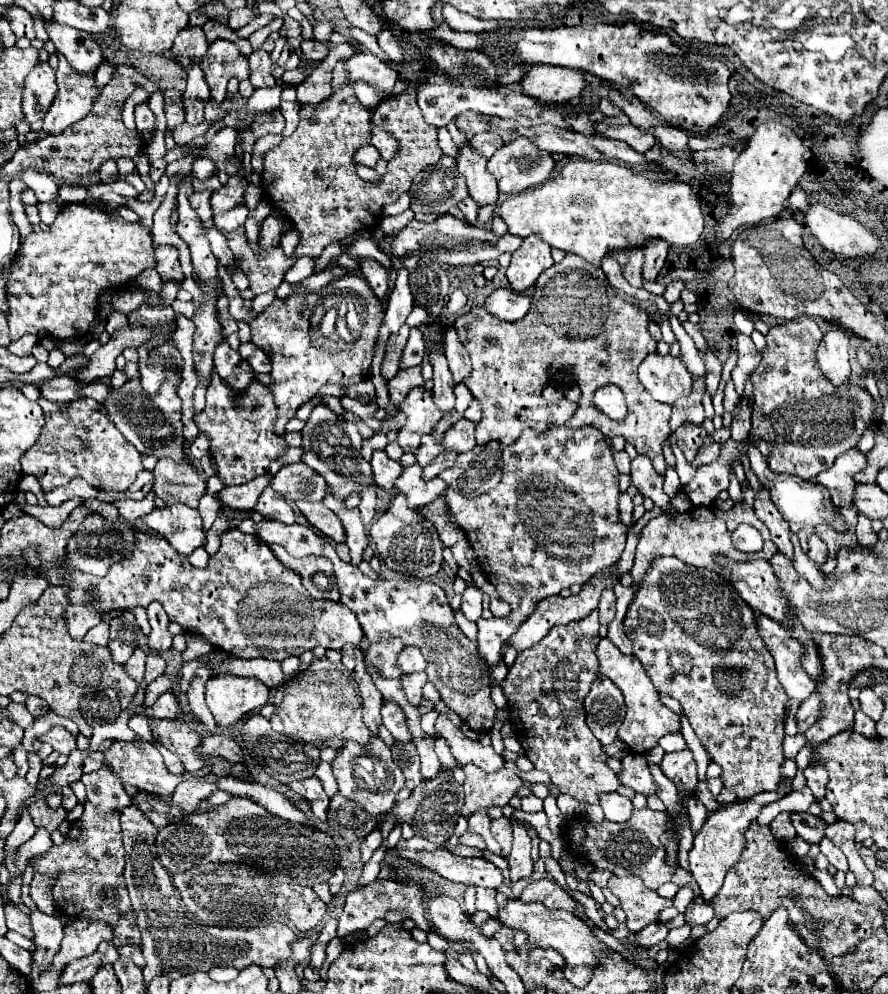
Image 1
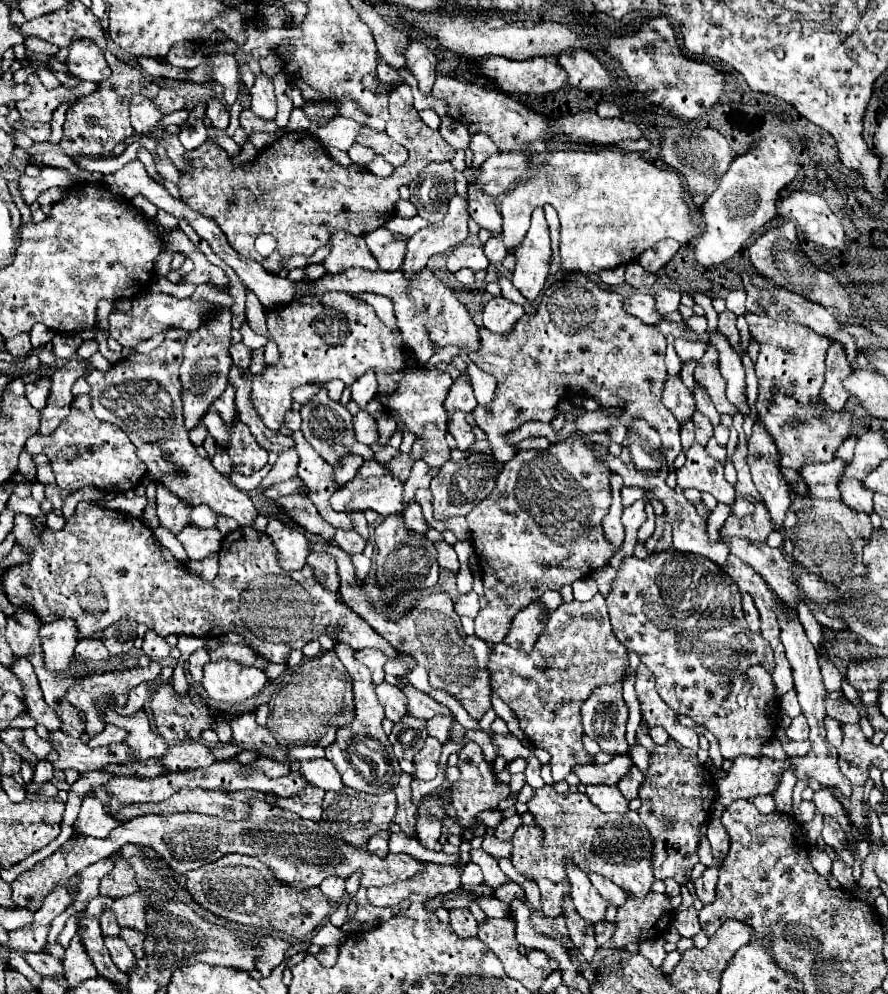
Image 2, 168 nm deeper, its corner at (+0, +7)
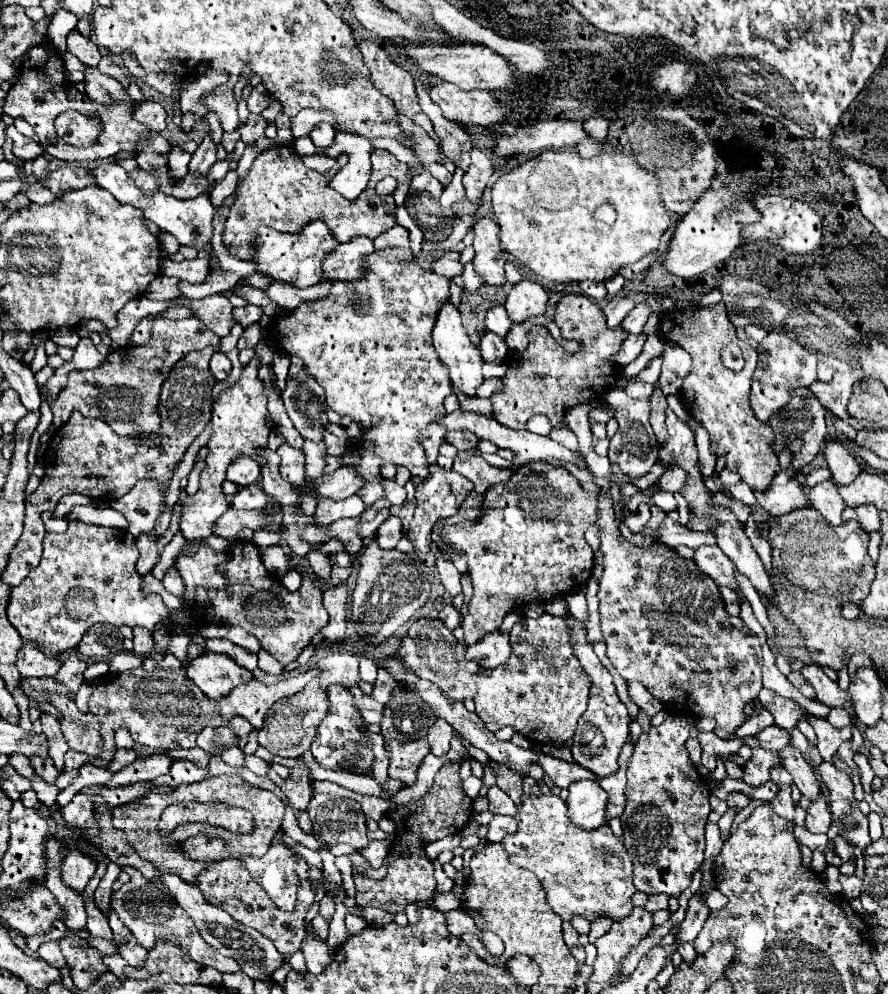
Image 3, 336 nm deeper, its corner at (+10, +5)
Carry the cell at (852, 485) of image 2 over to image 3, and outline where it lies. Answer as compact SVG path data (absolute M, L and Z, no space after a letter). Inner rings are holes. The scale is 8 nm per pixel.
M822 481L810 491L810 507L818 509L824 519L836 527L842 523L842 511L846 509L846 503L842 497L838 497L838 487L834 481Z

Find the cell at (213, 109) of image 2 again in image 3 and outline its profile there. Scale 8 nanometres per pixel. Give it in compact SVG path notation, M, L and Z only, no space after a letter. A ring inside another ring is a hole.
M208 131L200 143L200 147L194 151L190 169L194 173L206 173L216 163L216 143L212 141L212 133Z

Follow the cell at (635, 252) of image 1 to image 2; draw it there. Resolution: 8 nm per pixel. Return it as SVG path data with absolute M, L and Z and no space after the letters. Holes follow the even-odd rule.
M626 265L624 267L618 267L616 271L600 271L598 273L598 279L606 287L618 287L618 285L624 283L624 269L626 269Z

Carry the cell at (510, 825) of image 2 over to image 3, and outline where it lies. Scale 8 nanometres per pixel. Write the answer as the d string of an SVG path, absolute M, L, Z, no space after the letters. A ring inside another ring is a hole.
M496 815L490 825L488 825L488 835L486 839L496 843L502 841L508 833L516 833L516 819L514 817L504 817L504 815Z

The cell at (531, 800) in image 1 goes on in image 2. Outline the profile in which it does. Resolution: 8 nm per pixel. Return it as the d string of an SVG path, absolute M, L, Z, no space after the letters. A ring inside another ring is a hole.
M550 785L536 789L528 801L528 811L534 815L534 825L522 825L514 837L512 865L518 873L534 875L542 893L542 911L548 917L562 913L562 899L570 895L570 879L564 869L564 859L572 859L582 871L602 875L616 883L622 891L630 893L638 903L650 893L652 879L652 837L640 825L636 811L624 815L604 815L592 807L590 799L580 791L558 795Z

